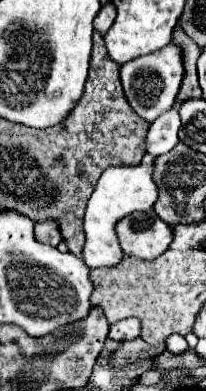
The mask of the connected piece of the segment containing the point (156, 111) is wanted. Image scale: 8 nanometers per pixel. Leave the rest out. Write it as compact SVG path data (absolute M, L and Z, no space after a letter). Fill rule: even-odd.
M170 42L166 48L160 48L158 52L150 52L146 56L136 58L136 60L130 60L120 66L120 78L122 78L126 100L132 106L132 110L140 118L154 122L162 112L166 112L174 106L178 88L184 78L182 48L174 42Z

